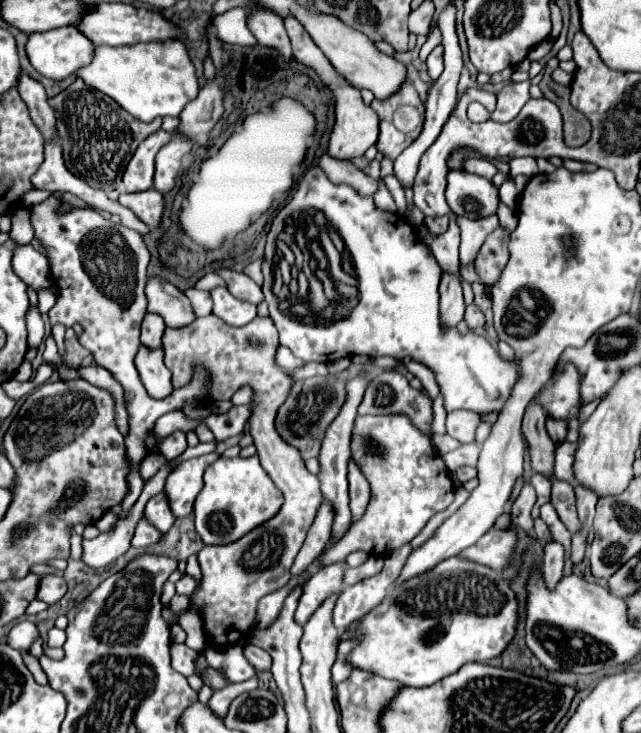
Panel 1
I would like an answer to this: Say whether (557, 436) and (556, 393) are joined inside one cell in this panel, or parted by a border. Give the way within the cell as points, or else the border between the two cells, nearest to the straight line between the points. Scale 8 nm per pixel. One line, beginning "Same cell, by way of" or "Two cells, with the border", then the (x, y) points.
Two cells, with the border (547, 417), (552, 417), (555, 419), (564, 419), (565, 421), (567, 421), (567, 423), (571, 425)

